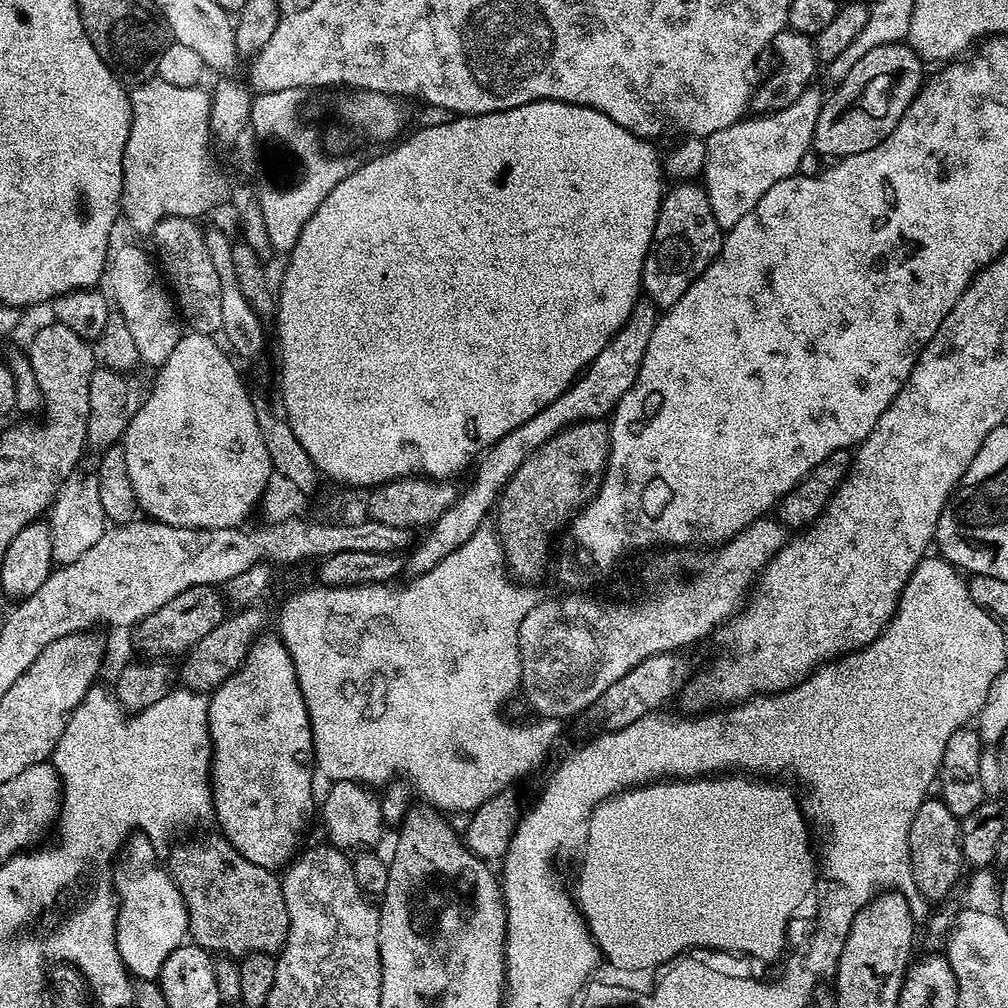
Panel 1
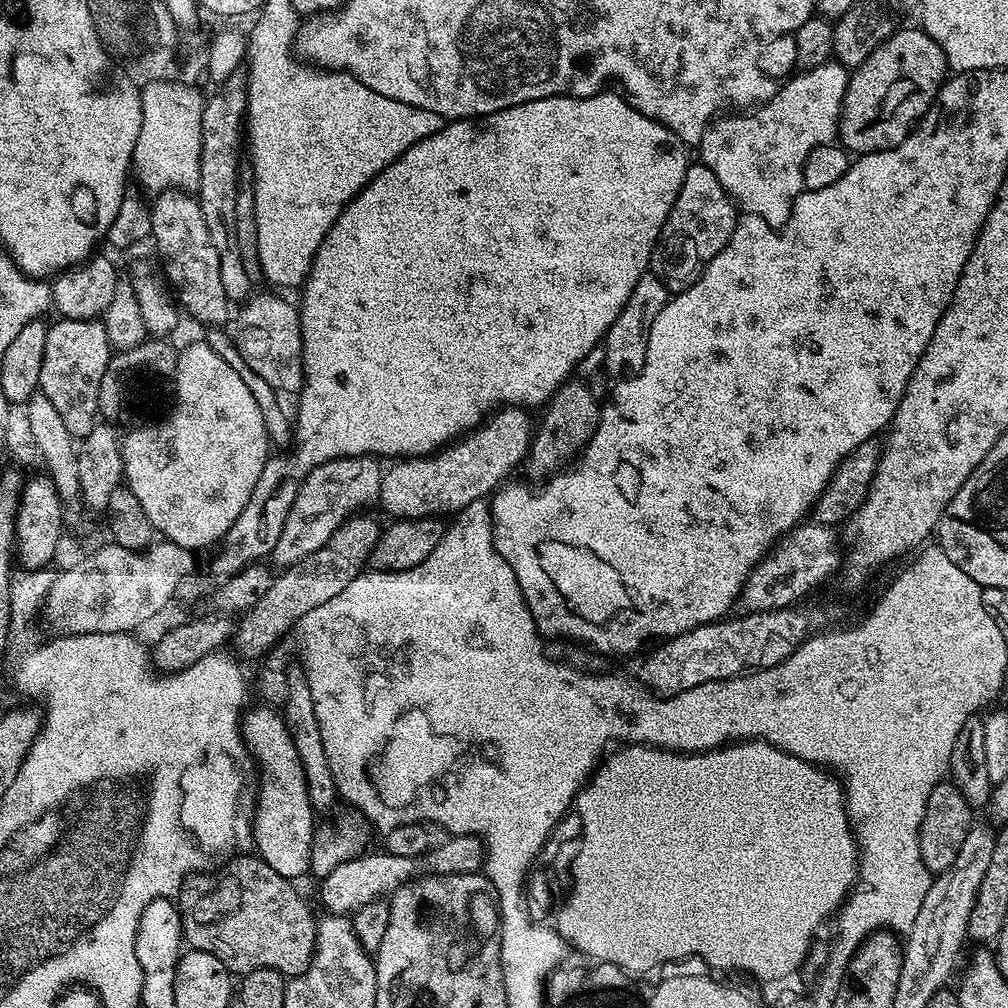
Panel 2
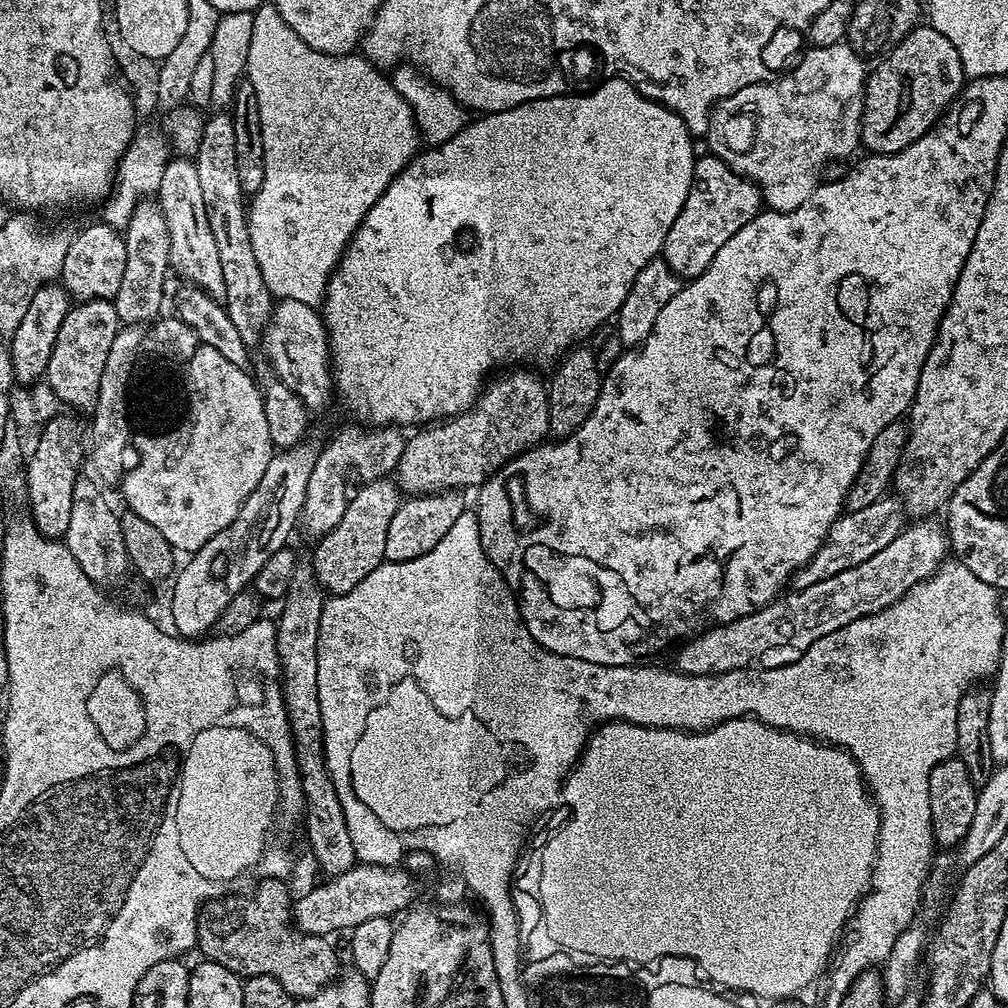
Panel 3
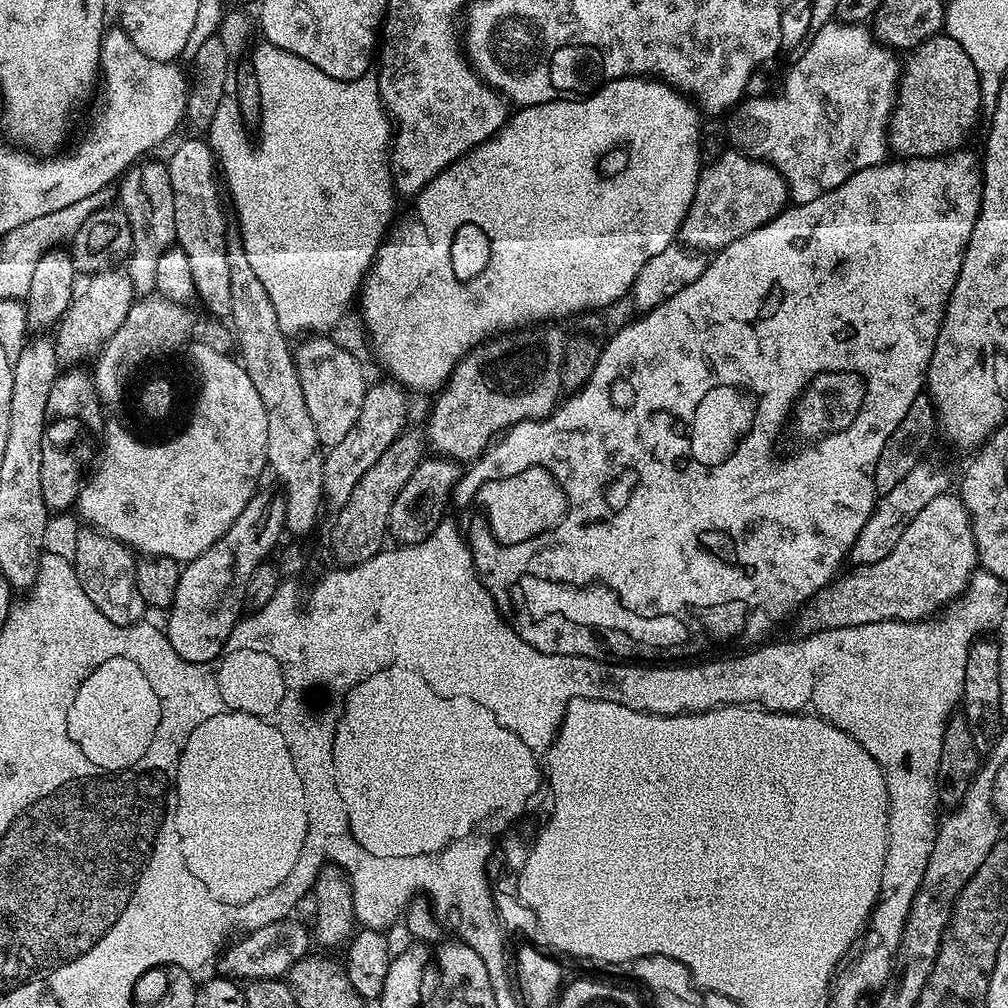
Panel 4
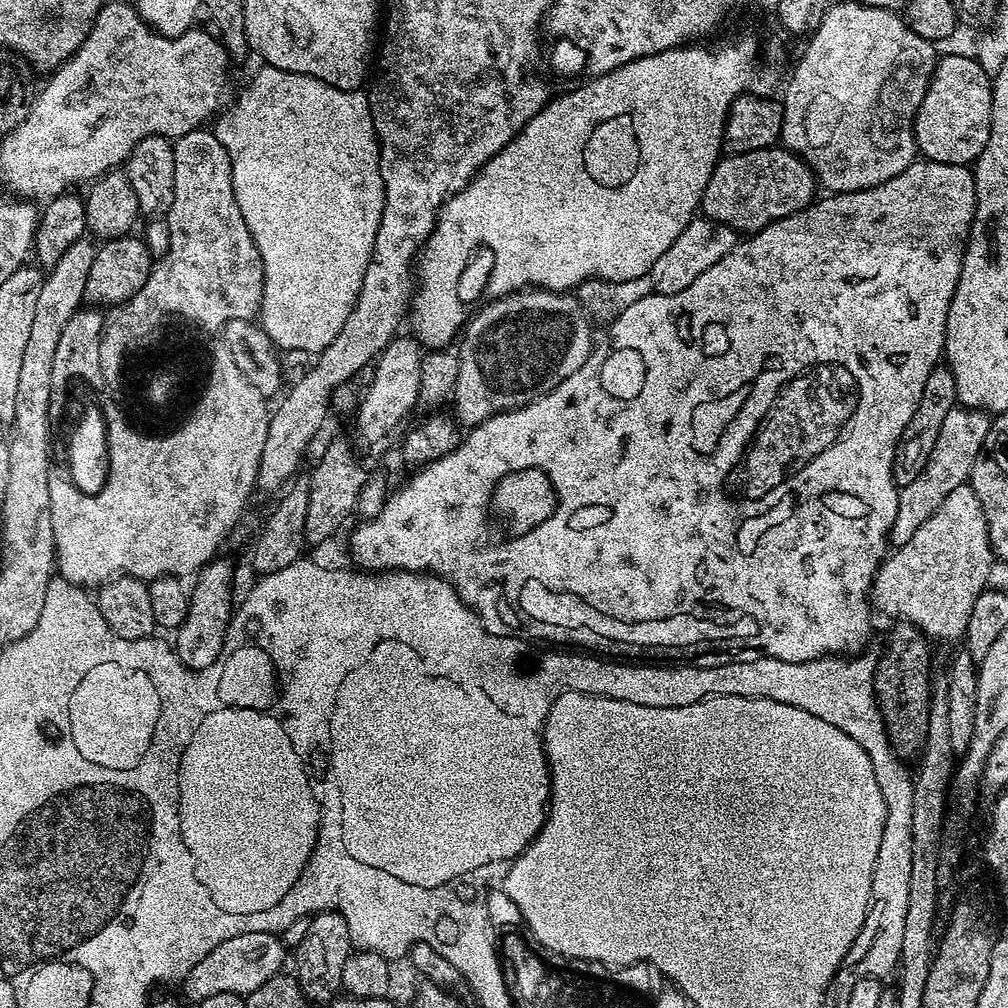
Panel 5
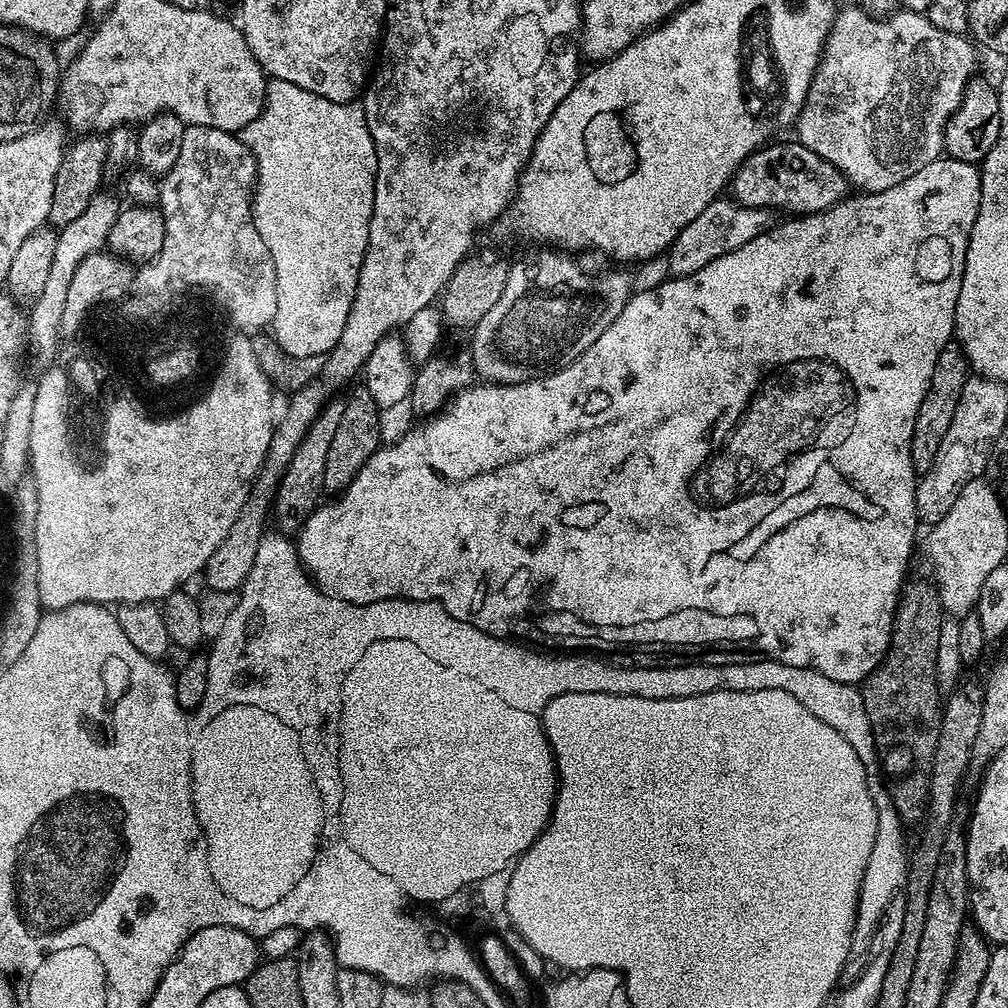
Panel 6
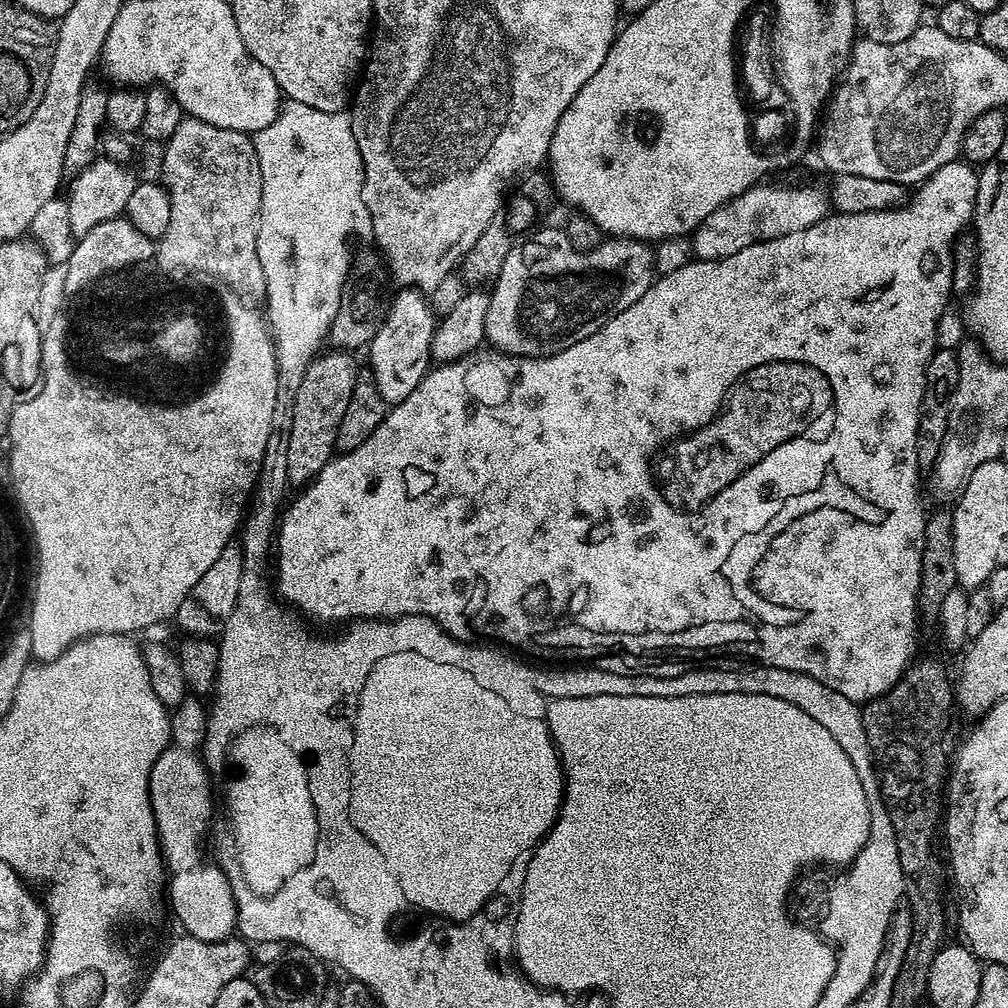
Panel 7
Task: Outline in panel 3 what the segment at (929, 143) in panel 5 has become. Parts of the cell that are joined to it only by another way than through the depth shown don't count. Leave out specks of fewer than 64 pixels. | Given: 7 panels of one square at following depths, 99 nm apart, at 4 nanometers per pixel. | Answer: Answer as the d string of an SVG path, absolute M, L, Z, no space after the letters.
M918 26L910 34L906 34L897 44L892 45L884 58L873 72L871 69L867 73L864 82L864 113L860 119L861 145L865 149L868 147L867 151L877 156L889 156L918 142L918 138L929 132L941 115L948 111L949 104L955 100L966 83L958 50L954 50L950 38L938 34L938 30L930 26Z

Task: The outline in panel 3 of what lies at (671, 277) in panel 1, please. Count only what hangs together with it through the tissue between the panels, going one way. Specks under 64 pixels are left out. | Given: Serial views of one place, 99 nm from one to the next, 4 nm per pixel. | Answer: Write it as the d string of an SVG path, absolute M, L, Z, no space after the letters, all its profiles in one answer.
M704 154L697 159L694 174L690 182L690 194L686 194L686 202L674 218L674 226L670 226L670 234L666 234L666 242L662 258L674 270L674 274L685 281L701 276L710 266L714 254L753 220L762 210L760 189L740 176L724 160L711 154Z

